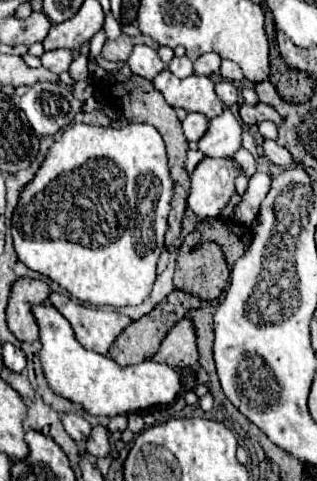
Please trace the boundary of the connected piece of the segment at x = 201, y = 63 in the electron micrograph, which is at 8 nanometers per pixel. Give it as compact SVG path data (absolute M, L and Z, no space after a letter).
M216 52L204 54L194 62L194 74L204 74L210 78L218 78L218 68L220 68L220 56Z

